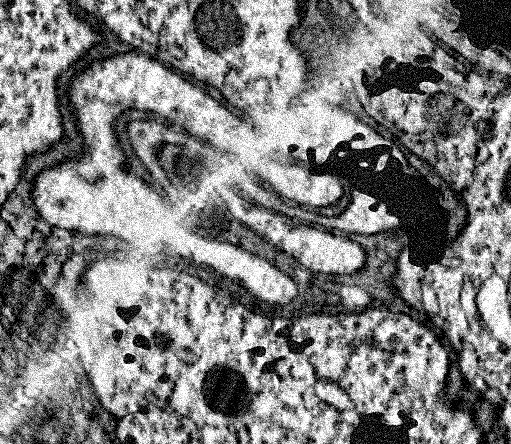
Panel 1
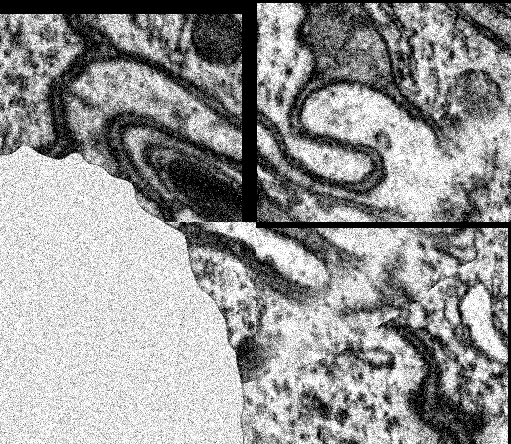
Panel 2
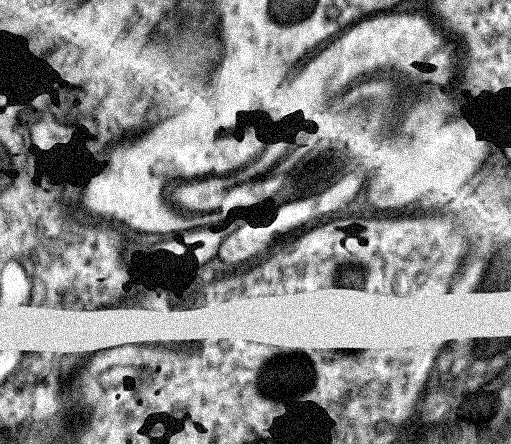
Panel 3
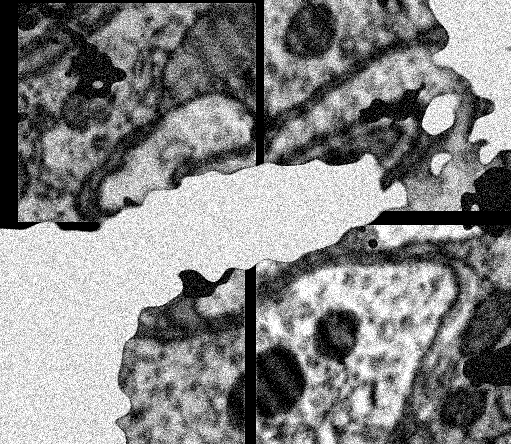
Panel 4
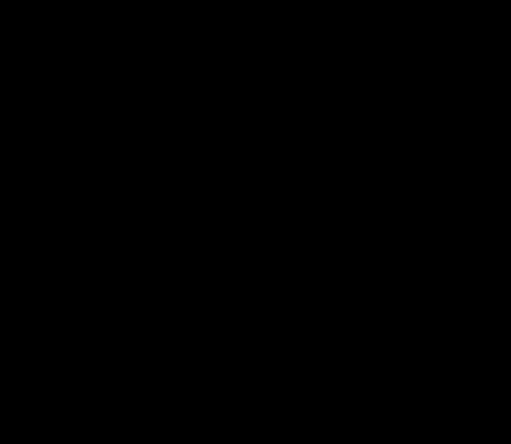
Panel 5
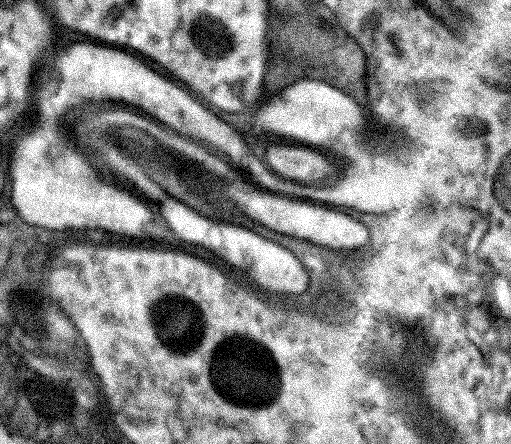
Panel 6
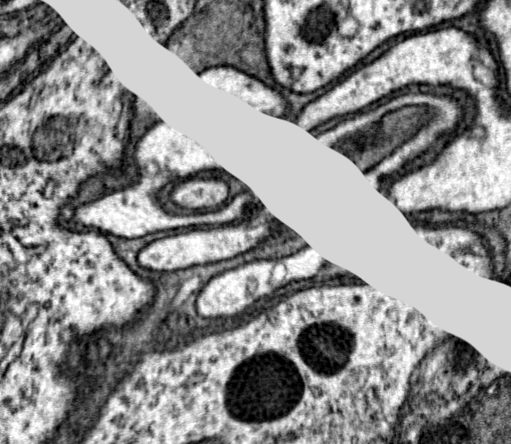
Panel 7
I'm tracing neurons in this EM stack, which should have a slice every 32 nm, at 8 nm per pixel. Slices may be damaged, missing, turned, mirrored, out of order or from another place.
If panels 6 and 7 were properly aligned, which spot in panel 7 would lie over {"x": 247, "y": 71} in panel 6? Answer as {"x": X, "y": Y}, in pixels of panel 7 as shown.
{"x": 283, "y": 57}

